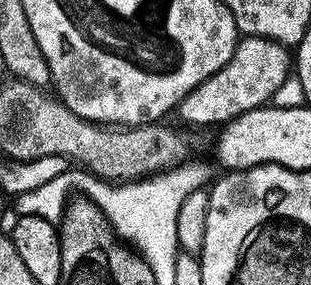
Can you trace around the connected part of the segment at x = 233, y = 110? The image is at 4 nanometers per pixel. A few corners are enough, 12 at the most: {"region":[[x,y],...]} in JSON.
{"region":[[242,36],[215,75],[177,106],[189,125],[222,127],[268,106],[291,53]]}

